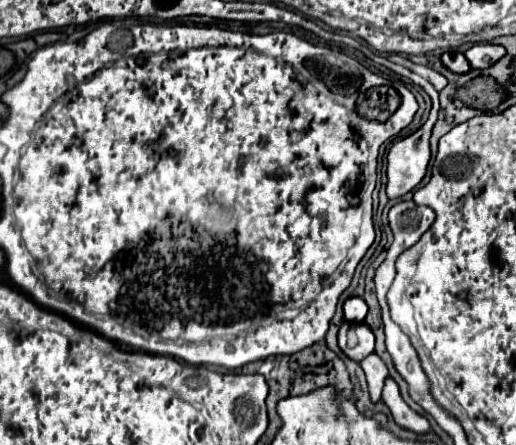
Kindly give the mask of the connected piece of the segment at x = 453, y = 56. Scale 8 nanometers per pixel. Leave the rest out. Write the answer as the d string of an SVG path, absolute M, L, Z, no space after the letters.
M445 52L445 54L441 56L441 62L443 62L451 72L455 72L455 74L467 74L467 72L471 70L467 58L465 58L463 54L459 54L459 52Z

